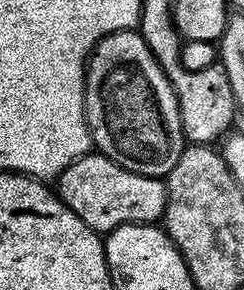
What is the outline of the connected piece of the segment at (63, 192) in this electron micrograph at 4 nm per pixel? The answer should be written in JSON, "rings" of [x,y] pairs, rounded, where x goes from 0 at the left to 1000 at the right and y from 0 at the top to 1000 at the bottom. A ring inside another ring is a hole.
{"rings":[[[357,528],[328,538],[295,569],[262,579],[230,607],[230,669],[254,700],[344,762],[381,797],[447,803],[512,769],[643,772],[680,734],[680,638],[660,614],[623,603],[578,603],[553,590],[508,583],[475,555],[459,555],[414,528]]]}

